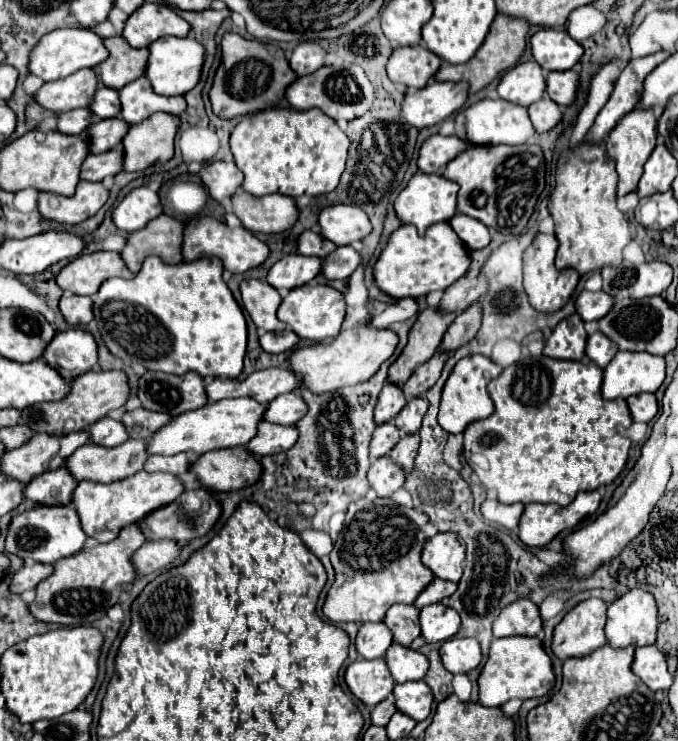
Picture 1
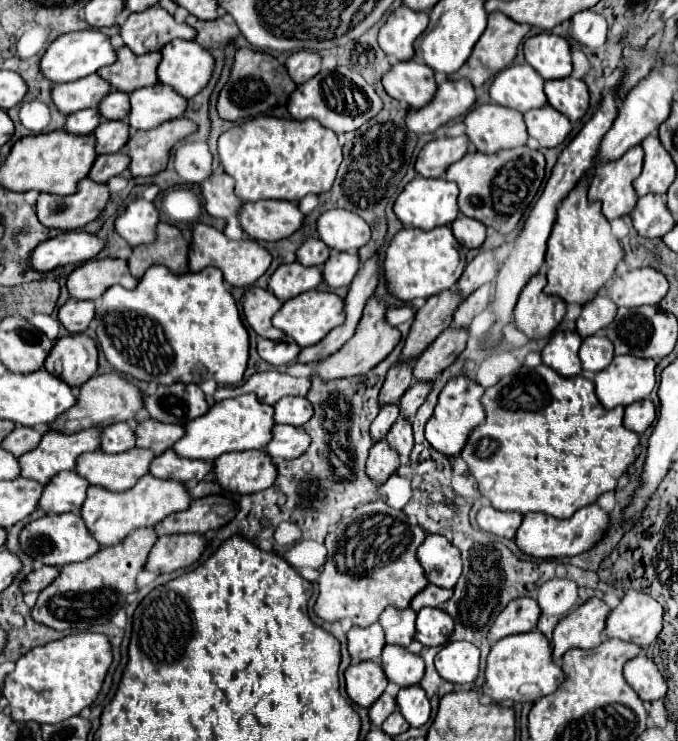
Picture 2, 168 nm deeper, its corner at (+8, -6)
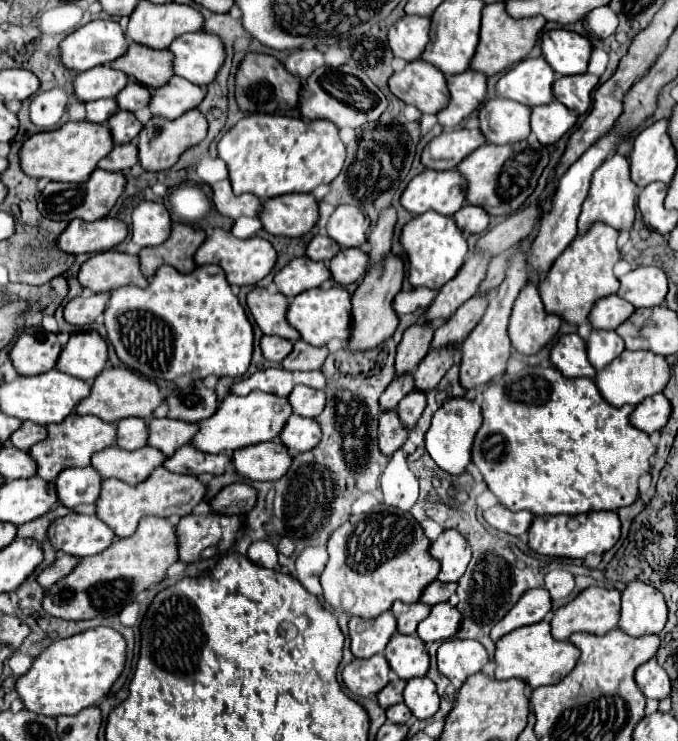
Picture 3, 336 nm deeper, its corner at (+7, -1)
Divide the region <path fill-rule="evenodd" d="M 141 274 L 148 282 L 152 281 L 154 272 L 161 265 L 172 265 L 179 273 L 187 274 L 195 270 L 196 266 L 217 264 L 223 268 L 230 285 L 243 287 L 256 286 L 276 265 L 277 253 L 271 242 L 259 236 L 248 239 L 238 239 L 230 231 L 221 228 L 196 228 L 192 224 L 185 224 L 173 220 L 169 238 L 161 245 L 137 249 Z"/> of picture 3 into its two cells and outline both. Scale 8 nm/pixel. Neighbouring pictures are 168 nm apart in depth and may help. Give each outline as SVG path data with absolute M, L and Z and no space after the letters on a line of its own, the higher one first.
M173 220L169 238L161 245L137 249L141 274L148 282L161 265L172 265L179 273L187 274L195 270L194 256L206 238L207 229L196 228Z
M212 228L206 234L203 244L194 256L196 266L217 264L223 268L230 285L243 287L256 286L276 265L277 253L271 242L259 236L248 239L238 239L230 231L221 228Z

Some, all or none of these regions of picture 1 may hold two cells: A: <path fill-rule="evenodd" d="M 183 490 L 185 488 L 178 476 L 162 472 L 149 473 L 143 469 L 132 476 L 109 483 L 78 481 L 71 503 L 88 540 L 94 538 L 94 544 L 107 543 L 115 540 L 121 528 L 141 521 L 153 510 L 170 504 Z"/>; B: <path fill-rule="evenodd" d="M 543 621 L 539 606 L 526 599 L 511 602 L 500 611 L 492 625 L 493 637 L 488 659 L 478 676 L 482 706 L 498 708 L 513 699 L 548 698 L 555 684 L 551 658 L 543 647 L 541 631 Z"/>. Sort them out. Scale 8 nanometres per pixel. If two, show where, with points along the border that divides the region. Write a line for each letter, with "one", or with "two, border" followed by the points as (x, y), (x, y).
A: one
B: two, border (538, 636), (511, 635), (494, 638)

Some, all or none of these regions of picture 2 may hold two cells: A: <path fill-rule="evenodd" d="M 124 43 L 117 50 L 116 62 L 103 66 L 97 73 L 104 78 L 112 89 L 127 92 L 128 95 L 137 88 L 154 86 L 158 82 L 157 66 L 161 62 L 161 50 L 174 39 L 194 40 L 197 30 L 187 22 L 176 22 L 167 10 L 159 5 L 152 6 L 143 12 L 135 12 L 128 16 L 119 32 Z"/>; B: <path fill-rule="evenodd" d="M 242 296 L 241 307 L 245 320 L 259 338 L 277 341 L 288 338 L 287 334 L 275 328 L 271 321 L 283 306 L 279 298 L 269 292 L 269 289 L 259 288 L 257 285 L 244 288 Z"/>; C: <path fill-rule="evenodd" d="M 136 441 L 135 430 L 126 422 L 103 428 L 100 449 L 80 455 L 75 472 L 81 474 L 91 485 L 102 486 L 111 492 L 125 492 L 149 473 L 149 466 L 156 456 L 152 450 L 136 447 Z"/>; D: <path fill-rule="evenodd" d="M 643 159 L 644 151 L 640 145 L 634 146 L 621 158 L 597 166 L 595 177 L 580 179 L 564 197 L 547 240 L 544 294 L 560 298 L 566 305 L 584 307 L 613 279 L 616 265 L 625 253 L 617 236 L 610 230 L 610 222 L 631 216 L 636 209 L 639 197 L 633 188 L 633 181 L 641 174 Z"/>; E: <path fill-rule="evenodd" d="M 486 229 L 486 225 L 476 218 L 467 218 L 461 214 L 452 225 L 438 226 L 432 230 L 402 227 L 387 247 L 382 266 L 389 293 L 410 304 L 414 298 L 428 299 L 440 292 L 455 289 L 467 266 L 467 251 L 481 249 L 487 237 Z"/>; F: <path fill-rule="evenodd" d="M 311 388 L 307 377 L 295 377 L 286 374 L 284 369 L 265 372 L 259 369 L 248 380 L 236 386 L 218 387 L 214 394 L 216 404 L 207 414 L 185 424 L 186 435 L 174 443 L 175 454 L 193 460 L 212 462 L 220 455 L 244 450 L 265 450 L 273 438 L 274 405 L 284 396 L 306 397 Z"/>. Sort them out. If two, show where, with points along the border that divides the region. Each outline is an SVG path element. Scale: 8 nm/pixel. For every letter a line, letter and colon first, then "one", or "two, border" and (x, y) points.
A: two, border (124, 45), (137, 54), (150, 51), (160, 52)
B: one
C: two, border (135, 447), (119, 453), (107, 453), (99, 449)
D: two, border (589, 180), (586, 192), (588, 200), (590, 202), (597, 200), (601, 213), (610, 221)
E: two, border (451, 225), (452, 234), (467, 250)
F: two, border (216, 401), (252, 392), (263, 403), (273, 405)

